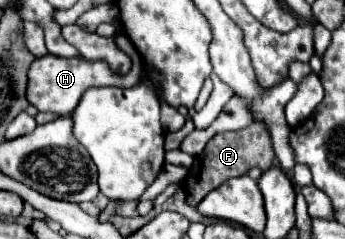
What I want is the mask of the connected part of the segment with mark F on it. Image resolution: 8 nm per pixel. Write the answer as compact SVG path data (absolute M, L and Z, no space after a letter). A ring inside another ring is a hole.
M256 121L254 125L240 129L240 131L218 133L216 137L212 137L208 141L204 153L194 159L194 165L190 167L188 177L184 179L188 203L196 207L212 189L220 187L224 181L228 181L232 177L240 177L240 175L248 173L248 169L252 169L252 167L266 171L274 165L274 161L276 161L276 155L272 149L272 139L270 139L270 133L264 123Z

